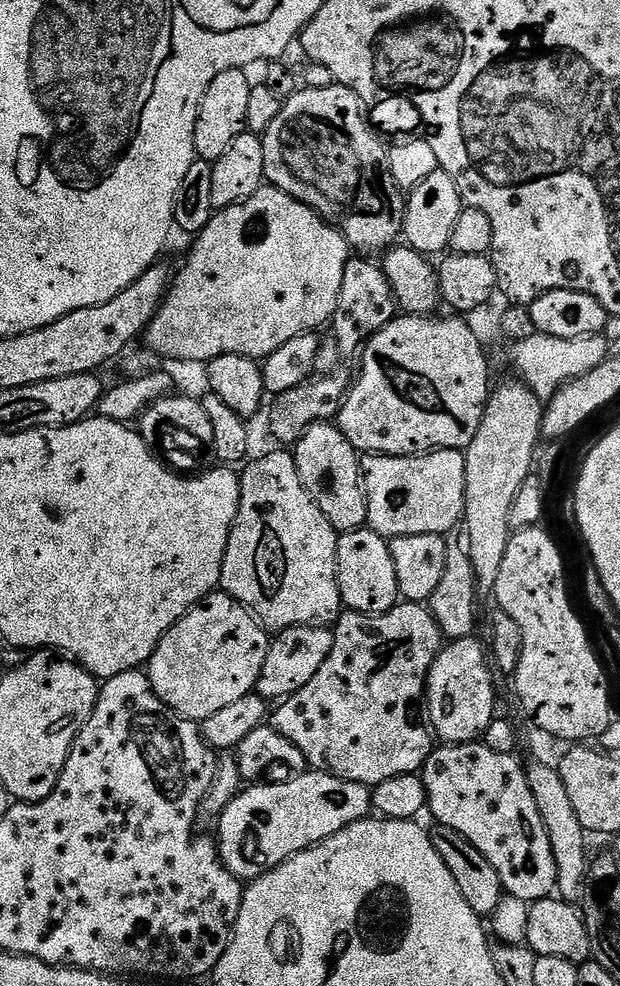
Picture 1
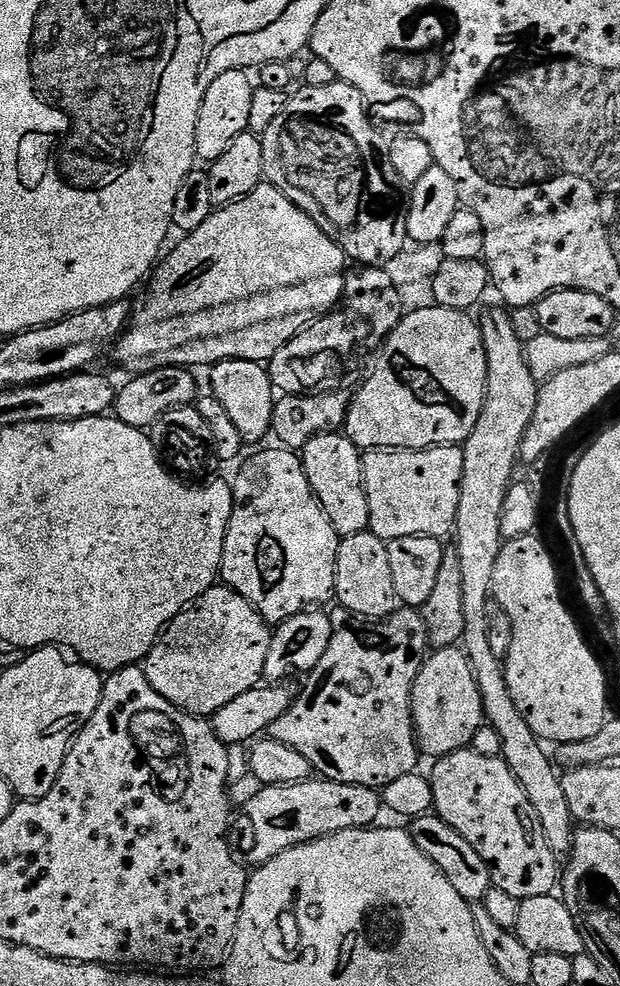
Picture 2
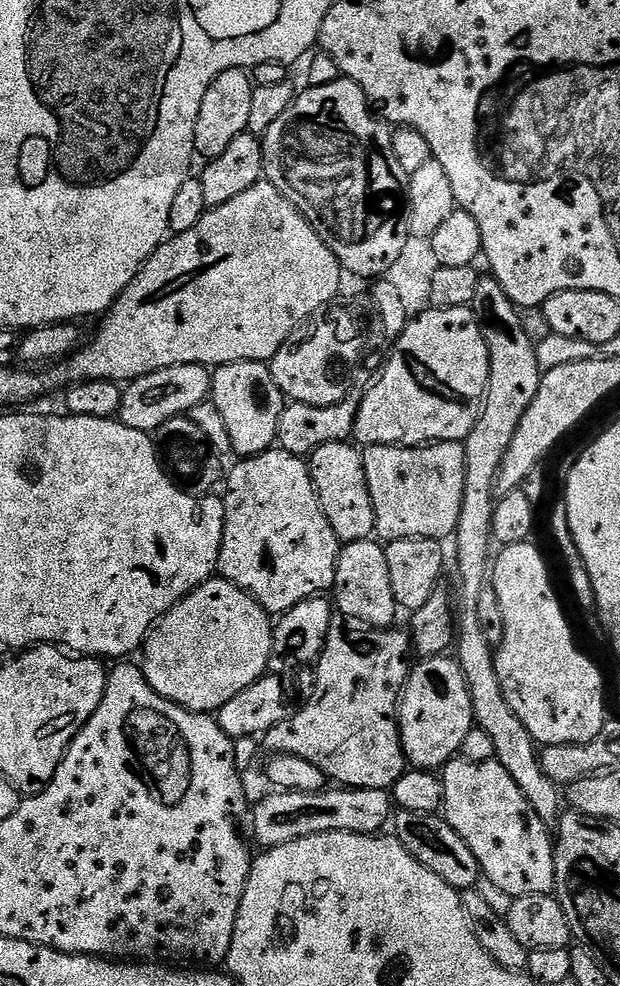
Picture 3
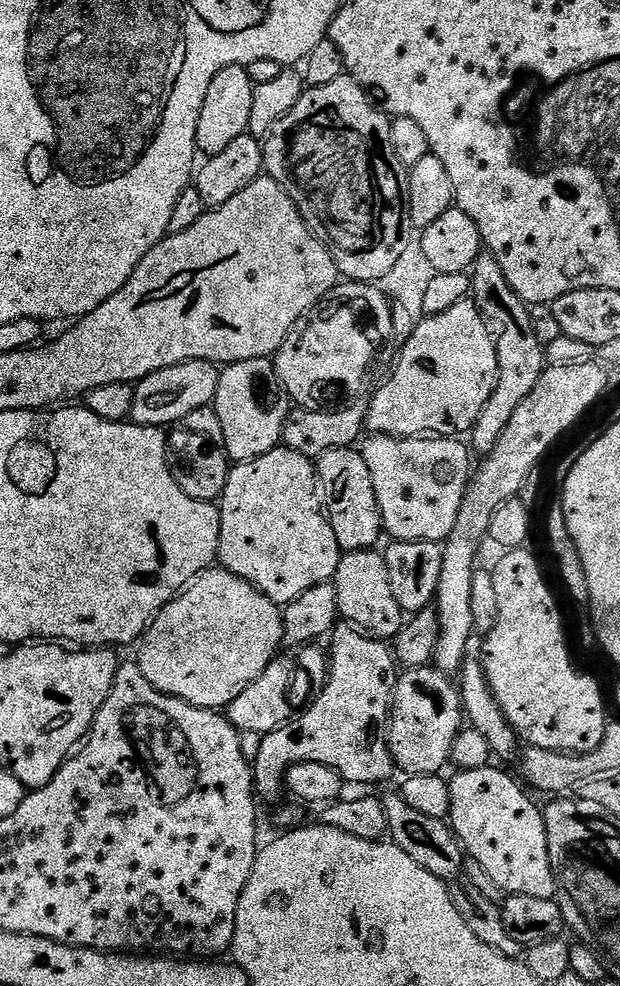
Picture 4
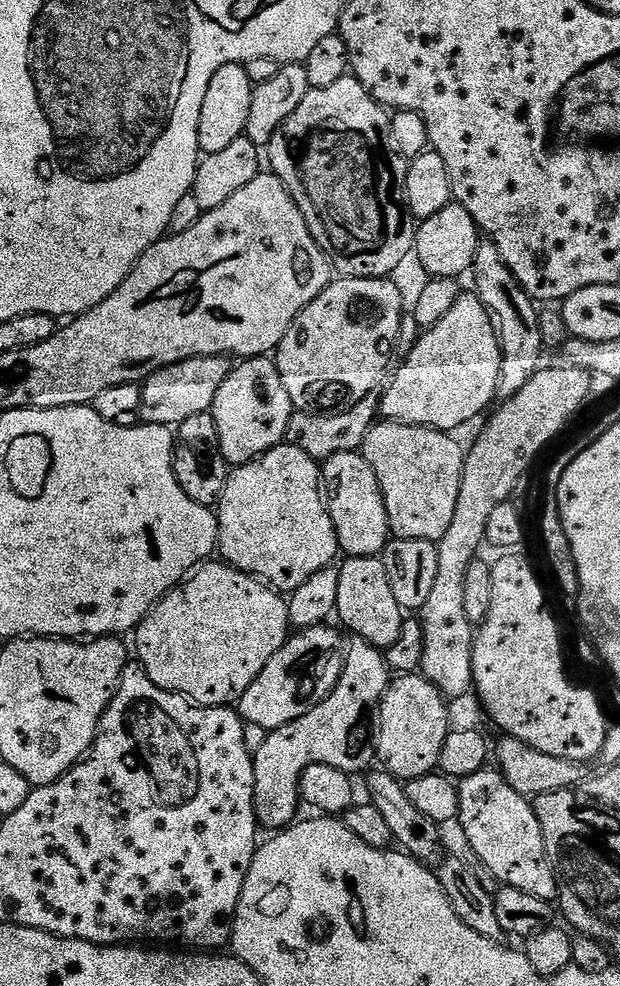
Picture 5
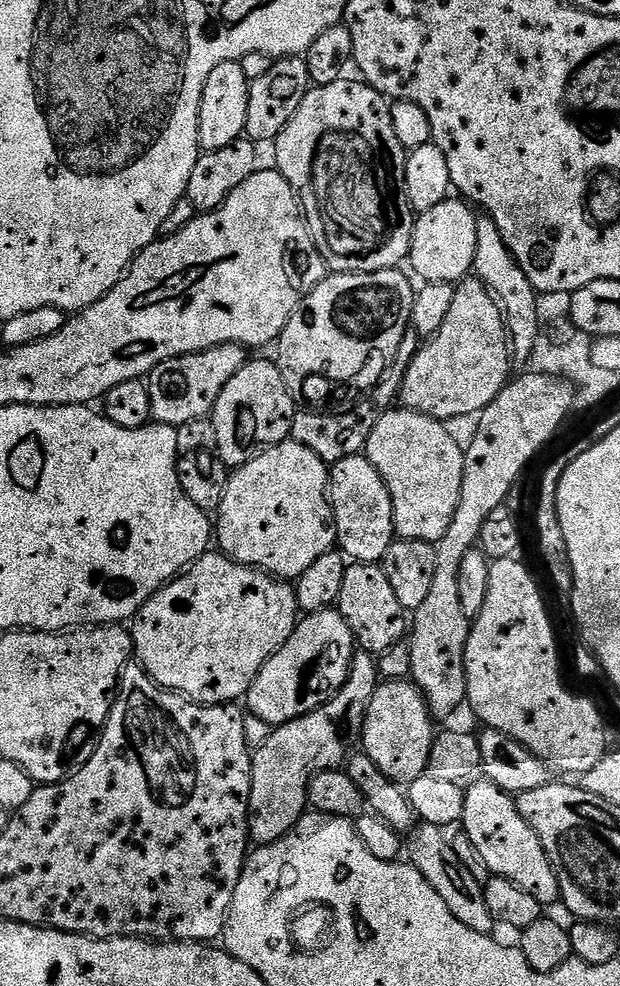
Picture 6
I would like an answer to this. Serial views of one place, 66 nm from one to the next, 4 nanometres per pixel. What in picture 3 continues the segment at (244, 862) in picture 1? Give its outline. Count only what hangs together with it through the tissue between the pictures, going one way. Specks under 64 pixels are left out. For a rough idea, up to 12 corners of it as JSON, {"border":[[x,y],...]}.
{"border":[[385,790],[273,791],[252,828],[267,850],[310,834],[379,833]]}

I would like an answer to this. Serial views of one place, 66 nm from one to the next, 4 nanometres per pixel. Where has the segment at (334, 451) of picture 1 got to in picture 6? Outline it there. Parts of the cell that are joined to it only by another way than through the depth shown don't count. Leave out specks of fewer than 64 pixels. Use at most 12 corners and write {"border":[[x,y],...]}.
{"border":[[367,455],[328,473],[339,551],[380,564],[397,534]]}

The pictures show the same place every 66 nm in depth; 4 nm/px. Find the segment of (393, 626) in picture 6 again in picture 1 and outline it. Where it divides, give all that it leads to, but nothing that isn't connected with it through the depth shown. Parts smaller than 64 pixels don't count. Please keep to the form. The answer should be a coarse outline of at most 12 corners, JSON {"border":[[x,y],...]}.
{"border":[[337,539],[343,607],[381,616],[401,599],[390,543]]}

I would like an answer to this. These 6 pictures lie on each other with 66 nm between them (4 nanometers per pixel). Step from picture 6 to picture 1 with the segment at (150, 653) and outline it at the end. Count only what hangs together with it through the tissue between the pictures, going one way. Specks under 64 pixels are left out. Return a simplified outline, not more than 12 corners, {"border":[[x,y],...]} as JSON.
{"border":[[232,596],[196,603],[146,675],[197,722],[253,695],[270,636]]}

